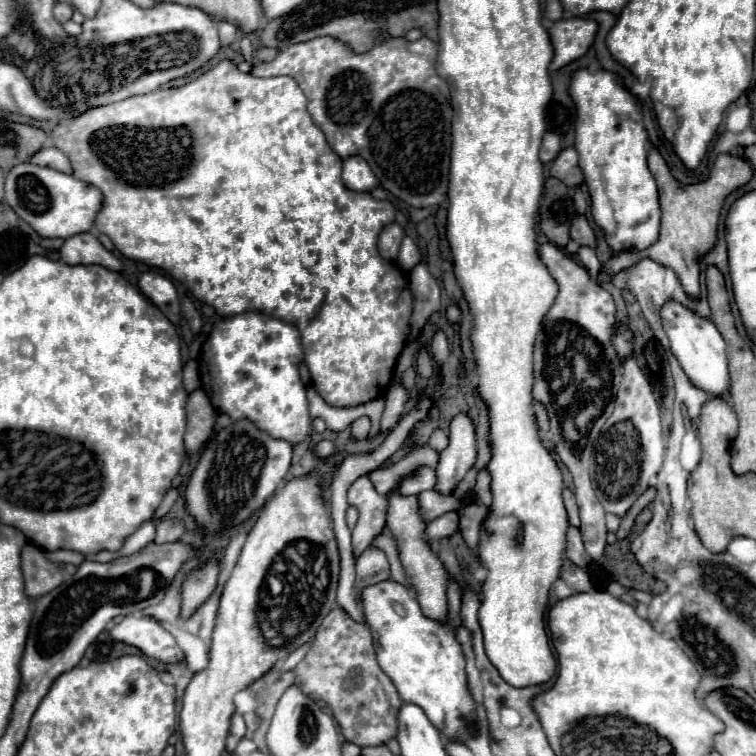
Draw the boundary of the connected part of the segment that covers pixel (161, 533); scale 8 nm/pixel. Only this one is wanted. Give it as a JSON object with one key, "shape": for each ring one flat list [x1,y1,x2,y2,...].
{"shape":[[162,519,162,521,156,525,156,539,154,539,154,543,162,545,162,543,178,541,182,533,184,533,182,521,178,521,178,519]]}

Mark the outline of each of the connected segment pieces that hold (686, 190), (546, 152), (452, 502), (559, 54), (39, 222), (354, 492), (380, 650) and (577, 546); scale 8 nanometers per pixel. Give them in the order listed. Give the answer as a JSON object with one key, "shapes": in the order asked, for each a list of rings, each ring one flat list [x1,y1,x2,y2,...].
{"shapes":[[[650,147,648,165,650,165,650,171,652,171,652,175,656,179,658,193,660,193,660,209,662,209,660,237,658,237,658,241,654,245,650,245,650,249,644,249,644,251,628,249,628,251,622,251,616,257,610,257,604,263,604,273,606,275,616,275,622,269,628,269,628,267,636,265,642,257,648,257,648,259,654,259,654,261,658,261,662,265,672,267,676,271,676,275,680,277,680,283,682,283,684,291,690,297,698,297,700,295,698,257,702,253,706,253,716,241,718,217,720,217,720,207,722,207,724,199,736,187,750,181,752,167,742,157,722,153,722,155,716,157,714,167,710,171,710,177,706,181,700,181,700,183,694,183,694,185,684,185,670,173,666,161,662,159,662,155,660,155,660,151,656,147]],[[548,131,544,135,542,147,540,147,540,161,550,163,550,161,554,161,554,157,558,157,558,153,560,153,560,137,556,133]],[[436,489,420,493,420,511,426,521,432,521,448,511,460,511,462,499,456,499,452,493,438,493]],[[574,17,574,19,560,19,550,29,550,41,554,47,554,59,550,71,556,71,570,61,582,57,588,47,594,43,598,31,598,23,594,19]],[[20,163,6,173,4,203,8,203,20,219,32,225,40,237,68,239,92,229,94,217,102,205,102,193,96,187,56,169]],[[358,477,348,489,348,503,358,509,358,525,352,531,352,545,354,555,358,557,372,541,382,535,384,521,386,521,386,499,376,493,370,479]],[[392,579,380,581,378,585,368,585,360,593,360,605,366,625,374,637,378,663,394,681,402,701,422,707,426,717,444,737,462,739,474,737,474,733,466,729,462,717,476,721,476,703,466,679,464,653,456,641,462,595,462,585,456,579,450,579,450,595,450,617,446,625,424,617,410,589]],[[572,525,568,527,568,533,566,533,566,557,578,567,586,567,590,563,590,557,586,555,584,545,582,545,580,531]]]}

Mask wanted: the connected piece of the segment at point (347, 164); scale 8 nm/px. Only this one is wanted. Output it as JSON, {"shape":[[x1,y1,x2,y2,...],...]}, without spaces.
{"shape":[[350,157,344,161,342,181,352,191,372,191,378,185,378,179,374,177,372,169,362,157]]}

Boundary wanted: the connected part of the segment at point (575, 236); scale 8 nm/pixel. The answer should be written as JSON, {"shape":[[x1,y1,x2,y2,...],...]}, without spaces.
{"shape":[[576,215,570,227,570,239,578,245,588,245,588,247,596,247,596,233,592,229,592,225,588,223,586,215]]}

